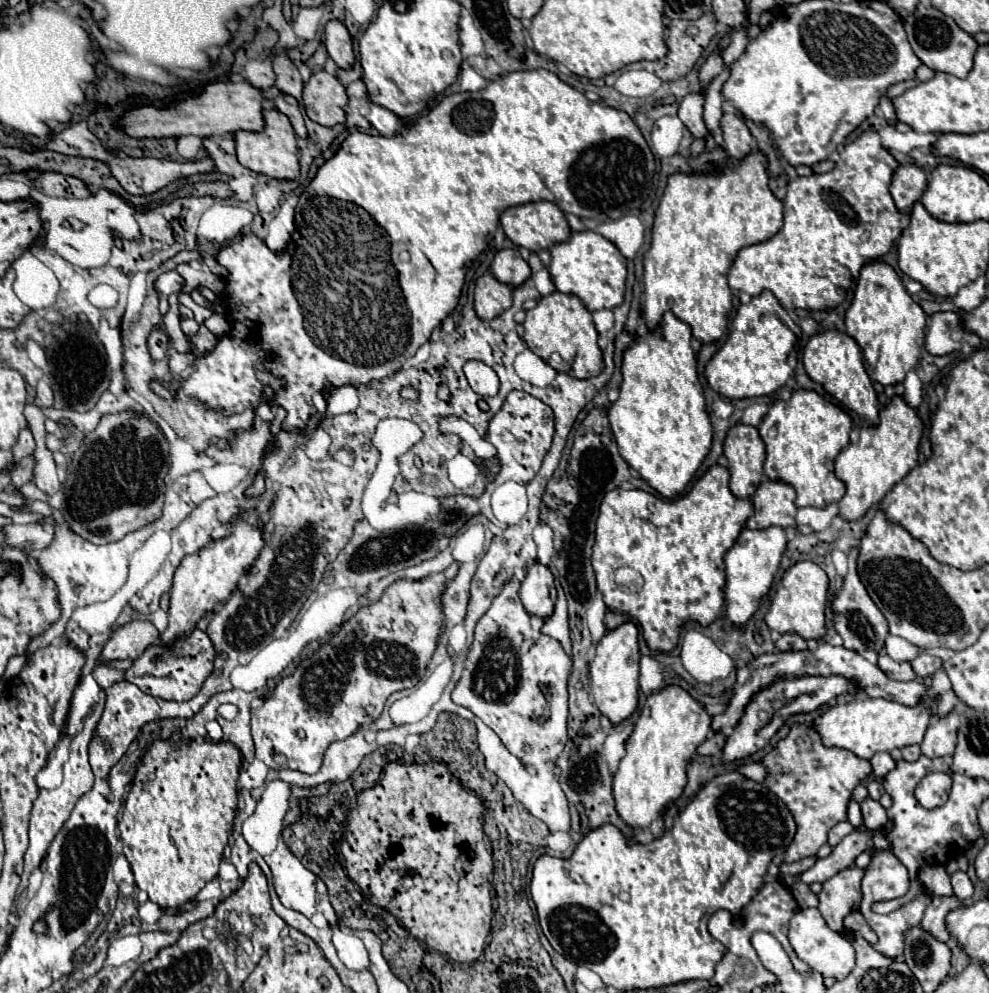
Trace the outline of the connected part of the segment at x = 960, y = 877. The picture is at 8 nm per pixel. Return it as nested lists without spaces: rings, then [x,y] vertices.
[[[963,871],[951,873],[951,885],[953,885],[953,893],[959,899],[969,899],[973,895],[973,883],[967,877],[967,873],[963,873]]]

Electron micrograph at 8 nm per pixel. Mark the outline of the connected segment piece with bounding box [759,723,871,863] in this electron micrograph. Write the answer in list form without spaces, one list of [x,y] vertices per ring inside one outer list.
[[[795,723],[789,735],[783,737],[759,763],[767,769],[763,785],[789,807],[797,823],[797,833],[783,857],[785,863],[811,857],[821,845],[827,843],[827,833],[831,827],[847,819],[847,803],[853,789],[871,775],[869,761],[845,749],[825,747],[819,733],[801,723]]]

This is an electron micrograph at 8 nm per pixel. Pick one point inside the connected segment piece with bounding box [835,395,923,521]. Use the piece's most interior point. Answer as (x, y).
(885, 453)

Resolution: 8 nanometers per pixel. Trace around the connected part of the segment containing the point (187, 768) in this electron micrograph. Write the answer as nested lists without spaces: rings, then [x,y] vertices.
[[[155,741],[137,767],[133,789],[127,795],[119,833],[123,853],[131,863],[135,885],[147,891],[149,901],[161,909],[175,909],[191,901],[205,887],[207,881],[217,877],[223,847],[229,841],[233,819],[237,811],[237,775],[241,769],[241,753],[229,741]]]

